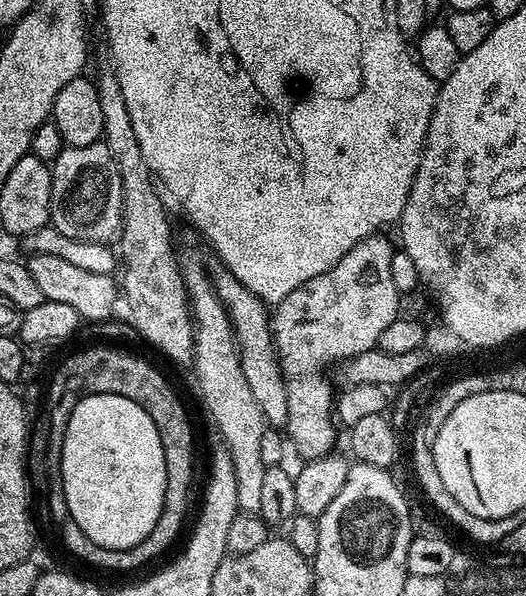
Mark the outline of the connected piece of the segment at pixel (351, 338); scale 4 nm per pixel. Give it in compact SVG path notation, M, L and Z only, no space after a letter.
M384 234L368 235L359 245L355 245L342 257L330 271L299 285L283 301L276 304L271 315L273 341L277 344L277 353L281 361L281 372L287 385L287 421L284 430L291 440L291 447L298 451L302 460L318 459L334 450L333 442L337 439L338 428L335 426L335 390L321 376L329 366L340 365L359 353L374 350L383 337L383 329L391 321L399 318L397 311L401 307L402 292L395 289L391 277L391 257L395 250L385 240Z

